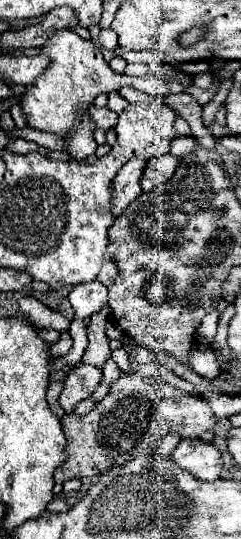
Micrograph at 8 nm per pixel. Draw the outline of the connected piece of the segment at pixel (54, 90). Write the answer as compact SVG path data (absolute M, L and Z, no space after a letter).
M59 31L47 45L41 47L41 53L51 57L51 69L35 81L35 85L27 87L27 93L21 101L21 111L25 115L25 123L31 129L49 131L65 141L67 155L71 161L85 161L89 155L95 153L97 143L93 139L95 123L89 117L89 107L93 105L95 97L101 93L109 93L113 89L131 85L147 95L163 95L167 97L171 91L167 83L157 77L129 77L129 75L115 75L111 67L105 63L99 47L93 41L79 37L75 31Z

